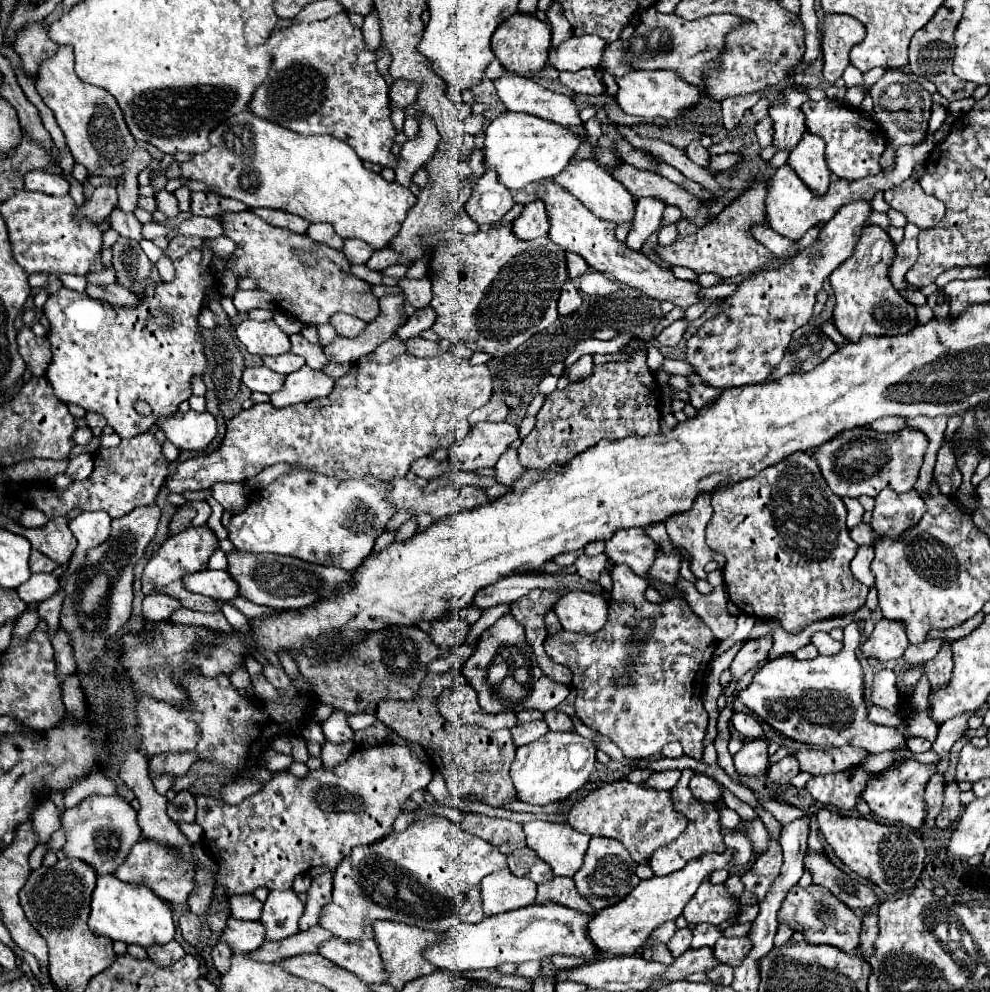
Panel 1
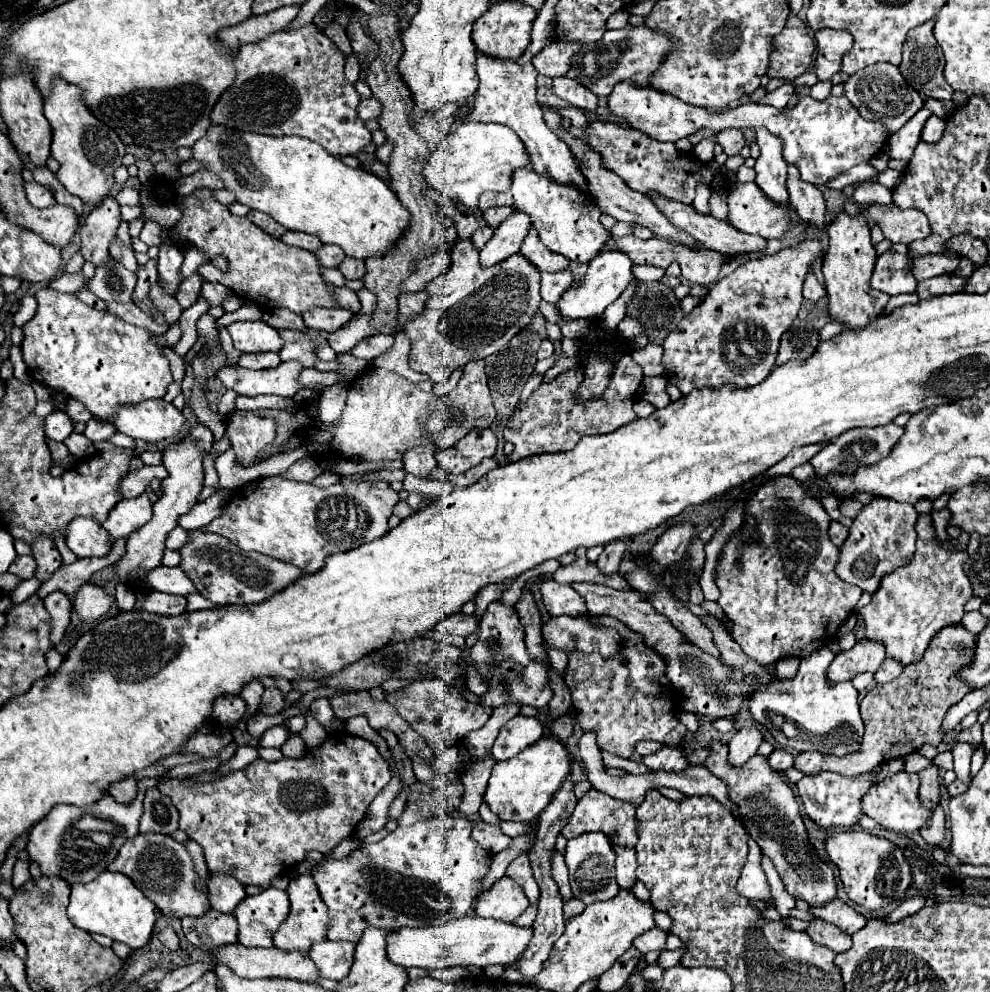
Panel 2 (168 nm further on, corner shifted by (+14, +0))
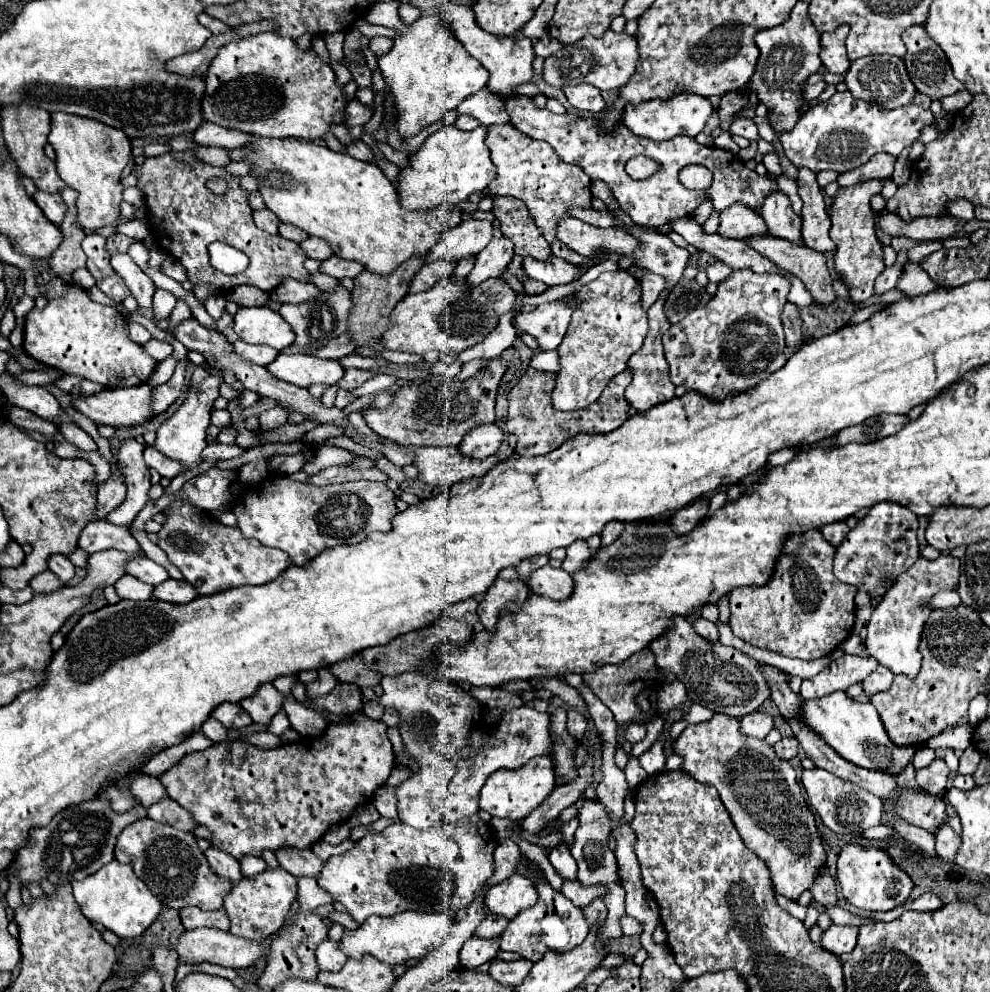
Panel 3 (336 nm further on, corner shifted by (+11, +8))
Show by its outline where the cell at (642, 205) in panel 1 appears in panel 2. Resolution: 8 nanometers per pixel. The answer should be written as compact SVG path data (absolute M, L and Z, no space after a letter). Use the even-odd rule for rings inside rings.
M602 251L602 253L598 253L590 261L582 281L576 287L570 287L568 291L562 293L562 297L560 297L558 305L556 305L560 317L564 321L586 319L586 317L600 317L604 313L604 309L612 301L616 301L622 295L622 291L628 287L628 283L632 281L630 267L632 267L632 261L624 253L616 253L616 251Z

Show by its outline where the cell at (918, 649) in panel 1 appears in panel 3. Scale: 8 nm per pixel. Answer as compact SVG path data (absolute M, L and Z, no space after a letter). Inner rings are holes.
M879 665L869 677L867 681L863 681L863 687L865 687L865 693L867 695L873 695L873 693L879 693L879 691L887 691L893 683L893 673L887 671L887 667Z

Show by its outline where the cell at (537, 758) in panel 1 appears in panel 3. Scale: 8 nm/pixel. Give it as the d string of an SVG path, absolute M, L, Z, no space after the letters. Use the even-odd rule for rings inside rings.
M539 755L529 759L527 765L519 769L503 769L489 775L483 791L479 795L479 809L491 813L493 817L505 817L511 821L525 819L535 807L539 807L555 789L555 771L549 755Z

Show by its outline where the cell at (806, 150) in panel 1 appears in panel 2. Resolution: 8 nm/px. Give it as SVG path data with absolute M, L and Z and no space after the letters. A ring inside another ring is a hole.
M788 167L788 193L790 203L794 205L798 217L808 223L816 231L824 231L826 227L826 207L822 199L822 191L816 185L804 183L796 167Z

